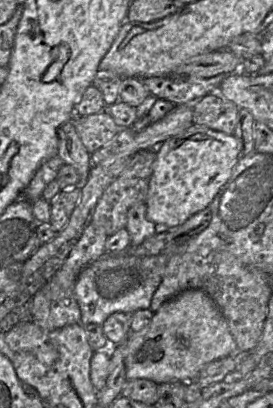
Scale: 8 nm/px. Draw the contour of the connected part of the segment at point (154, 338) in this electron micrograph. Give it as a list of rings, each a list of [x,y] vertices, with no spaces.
[[[187,289],[166,301],[153,315],[150,324],[126,338],[124,364],[127,380],[147,379],[156,384],[195,381],[208,363],[238,351],[227,321],[212,298],[202,290]]]

